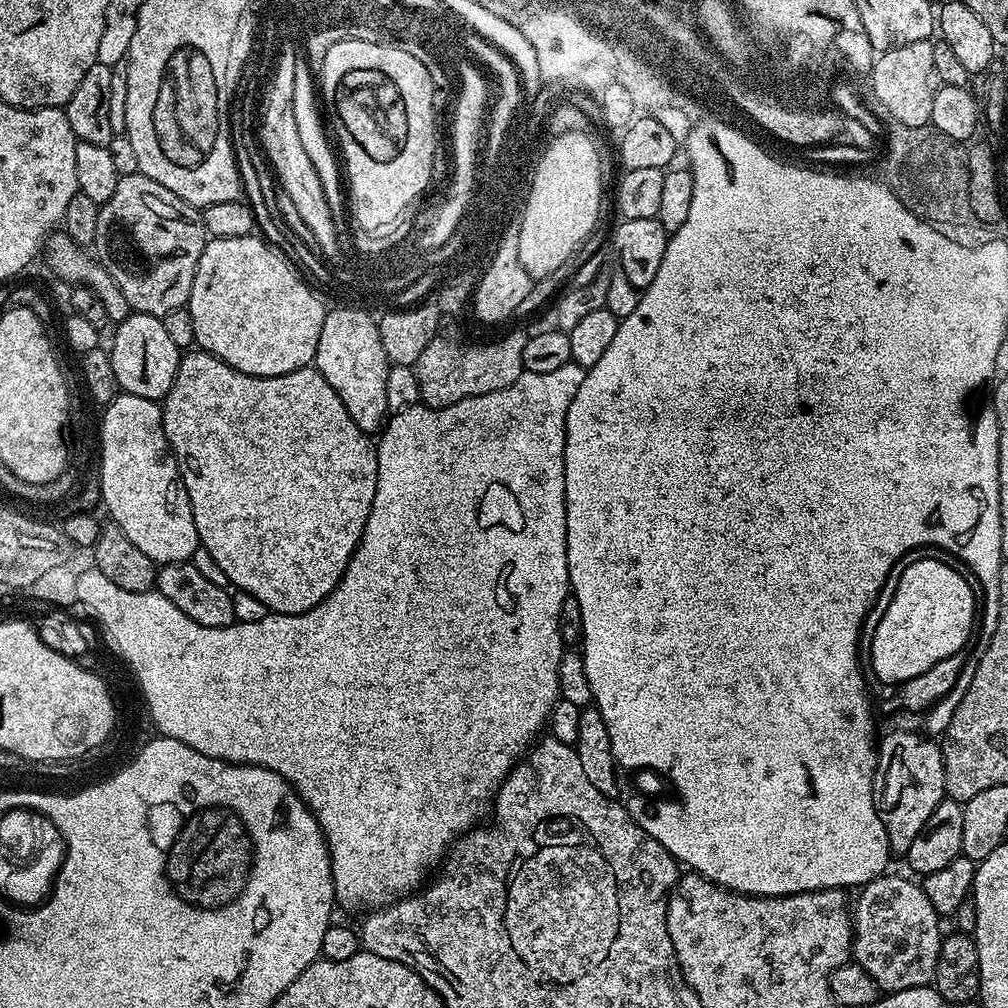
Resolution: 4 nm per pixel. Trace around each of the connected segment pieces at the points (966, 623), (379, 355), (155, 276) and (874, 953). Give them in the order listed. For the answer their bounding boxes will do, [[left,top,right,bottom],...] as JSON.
[[872,562,990,662],[314,310,390,434],[94,171,209,318],[851,874,942,993]]

